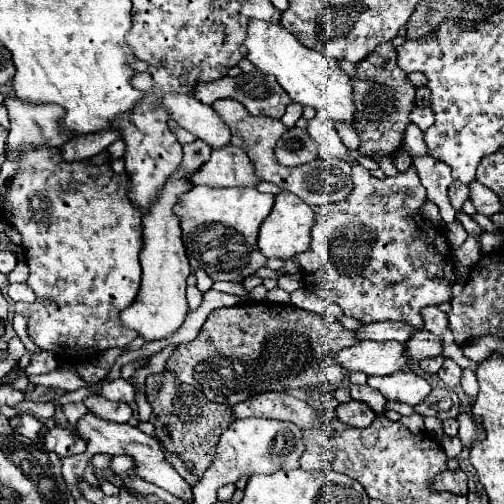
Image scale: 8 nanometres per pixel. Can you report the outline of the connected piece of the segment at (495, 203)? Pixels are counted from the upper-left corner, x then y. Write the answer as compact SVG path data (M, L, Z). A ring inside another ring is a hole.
M474 181L470 185L470 199L472 203L476 205L476 209L480 209L482 215L494 215L494 213L500 213L502 211L502 203L500 203L500 197L496 193L492 193L492 189L480 185L478 181Z

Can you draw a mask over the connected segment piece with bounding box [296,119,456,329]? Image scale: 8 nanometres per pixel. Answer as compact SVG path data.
M312 119L308 121L308 135L318 143L320 159L342 159L352 167L352 193L338 203L328 203L316 207L314 227L310 231L312 245L308 253L296 255L304 275L304 287L318 297L340 305L346 317L354 317L360 323L376 321L404 321L414 329L422 329L424 321L420 311L428 305L440 305L452 301L452 283L454 283L454 255L448 245L444 229L436 227L422 213L426 203L426 191L420 185L416 169L412 167L406 173L398 173L386 179L374 179L368 169L364 169L342 145L338 131L332 123Z

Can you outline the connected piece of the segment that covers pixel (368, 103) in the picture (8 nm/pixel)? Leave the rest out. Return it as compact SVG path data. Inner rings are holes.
M392 43L378 45L370 57L358 63L358 73L352 79L354 105L356 105L356 131L362 139L360 155L384 153L392 155L404 141L404 129L410 123L416 87L396 63L396 47Z

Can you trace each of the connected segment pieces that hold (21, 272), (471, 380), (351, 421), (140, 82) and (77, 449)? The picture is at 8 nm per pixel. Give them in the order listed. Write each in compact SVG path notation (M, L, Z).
M20 261L18 265L16 265L16 269L8 275L8 281L10 283L24 283L28 279L28 265L24 263L24 261Z
M464 371L464 375L462 375L462 389L470 397L470 403L474 403L476 395L478 395L478 381L476 381L474 371Z
M350 401L344 405L338 405L338 419L352 427L368 427L376 419L376 413L364 403Z
M134 73L134 77L130 79L130 85L138 91L152 91L152 77L148 77L150 73Z
M62 427L48 429L44 433L44 445L46 445L46 449L52 449L52 453L58 453L61 458L86 451L84 440L73 431Z

